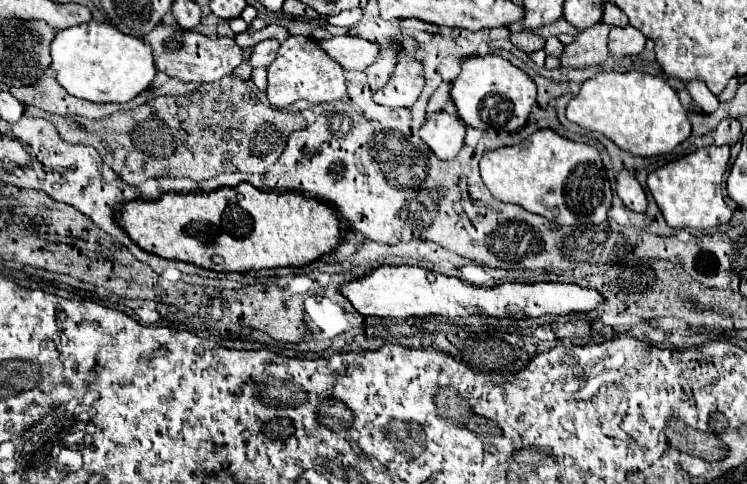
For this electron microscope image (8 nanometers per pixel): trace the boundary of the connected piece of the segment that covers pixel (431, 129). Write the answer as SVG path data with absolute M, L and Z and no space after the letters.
M437 111L419 129L419 137L439 159L451 159L459 153L465 139L465 123L447 111Z

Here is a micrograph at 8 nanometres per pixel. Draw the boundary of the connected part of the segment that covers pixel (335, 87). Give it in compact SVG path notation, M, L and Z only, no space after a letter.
M289 37L281 43L275 61L269 65L269 85L267 85L267 99L273 107L287 107L299 99L311 103L331 103L347 95L347 81L345 71L341 65L335 65L327 57L325 51L317 47L317 41L311 37Z

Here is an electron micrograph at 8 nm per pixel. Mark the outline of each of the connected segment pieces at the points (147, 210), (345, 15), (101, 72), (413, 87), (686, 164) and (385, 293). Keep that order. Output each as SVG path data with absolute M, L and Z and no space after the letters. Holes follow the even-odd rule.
M239 183L237 187L223 187L223 189L215 189L211 191L209 195L207 193L177 193L177 191L169 191L169 193L163 193L159 199L155 201L145 201L145 199L135 199L135 201L127 201L119 207L115 207L113 211L113 217L115 217L115 223L133 239L133 243L137 247L141 247L143 251L147 253L153 253L153 255L159 255L159 257L165 257L165 259L175 259L175 261L187 261L187 263L195 263L199 267L205 267L205 269L213 269L213 271L249 271L249 269L273 269L273 267L299 267L299 265L307 265L315 259L319 259L323 253L329 253L333 251L339 241L341 241L341 231L339 231L339 217L335 217L335 209L323 205L321 201L315 201L315 199L309 199L309 197L303 197L299 193L275 193L275 191L261 191L261 189L255 189L251 183ZM213 255L219 255L223 257L223 265L215 265L211 261Z
M357 7L357 9L351 9L351 11L343 11L335 17L329 17L329 23L339 25L339 27L353 27L361 17L363 17L363 9Z
M87 21L77 27L69 27L57 33L55 41L51 43L51 69L55 71L57 83L73 97L95 101L95 103L127 103L153 83L153 77L157 73L155 61L153 61L153 49L143 41L135 37L123 35L113 23L109 21Z
M401 51L391 79L373 95L373 101L387 107L411 107L425 87L423 65L419 59Z
M701 147L677 161L671 161L647 179L649 191L655 197L659 209L665 215L665 221L671 227L693 227L693 229L711 229L725 225L731 219L731 209L723 199L723 175L729 165L729 147Z
M381 265L367 275L347 281L339 287L341 295L361 315L375 317L423 317L423 315L445 315L445 317L539 317L539 315L571 315L595 309L603 297L595 289L583 289L579 285L563 283L503 283L495 287L475 287L457 277L433 273L423 267L411 265ZM433 281L433 283L431 283Z

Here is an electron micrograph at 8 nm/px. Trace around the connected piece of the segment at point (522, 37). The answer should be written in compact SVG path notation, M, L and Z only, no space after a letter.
M525 29L525 31L517 31L517 33L511 33L509 41L511 41L517 49L521 49L521 51L525 51L525 53L539 51L539 49L543 49L543 45L545 45L545 39L543 39L541 35L533 33L533 31L527 31L527 29Z

